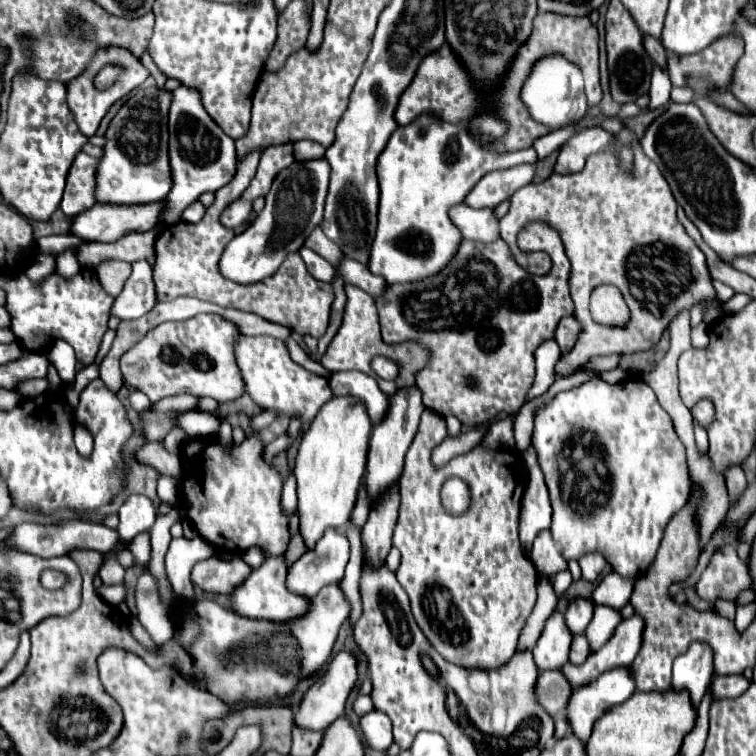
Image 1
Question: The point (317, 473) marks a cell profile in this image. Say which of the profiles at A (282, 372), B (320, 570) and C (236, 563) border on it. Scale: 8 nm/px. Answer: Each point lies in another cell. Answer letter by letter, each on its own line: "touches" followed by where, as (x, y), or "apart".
A: touches (320, 408)
B: touches (323, 533)
C: apart

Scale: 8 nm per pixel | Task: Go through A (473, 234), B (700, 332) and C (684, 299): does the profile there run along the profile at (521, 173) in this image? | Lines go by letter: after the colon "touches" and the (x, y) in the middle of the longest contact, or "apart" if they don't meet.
A: touches (478, 208)
B: apart
C: touches (520, 187)

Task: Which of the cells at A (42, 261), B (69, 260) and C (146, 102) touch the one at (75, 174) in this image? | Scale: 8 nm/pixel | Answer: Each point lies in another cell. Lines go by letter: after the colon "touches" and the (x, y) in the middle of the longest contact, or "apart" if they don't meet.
A: apart
B: apart
C: touches (94, 182)

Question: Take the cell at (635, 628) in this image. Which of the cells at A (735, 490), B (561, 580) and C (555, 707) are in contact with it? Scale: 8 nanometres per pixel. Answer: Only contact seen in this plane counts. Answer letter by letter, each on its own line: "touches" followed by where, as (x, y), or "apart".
A: apart
B: apart
C: touches (566, 678)

